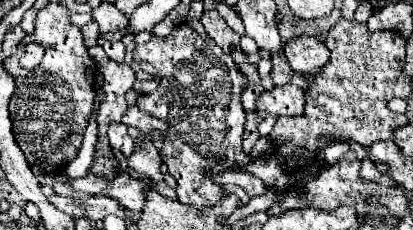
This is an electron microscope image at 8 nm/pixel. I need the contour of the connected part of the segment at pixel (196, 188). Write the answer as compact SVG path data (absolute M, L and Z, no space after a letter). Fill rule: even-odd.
M187 22L177 24L171 36L153 36L145 46L137 46L133 50L133 64L149 64L161 78L155 92L137 98L137 108L169 122L159 154L169 174L177 180L177 200L197 208L213 204L209 200L221 198L223 192L219 184L203 176L203 170L223 172L235 164L251 162L241 148L245 124L241 92L247 88L247 76L207 34L195 32Z

